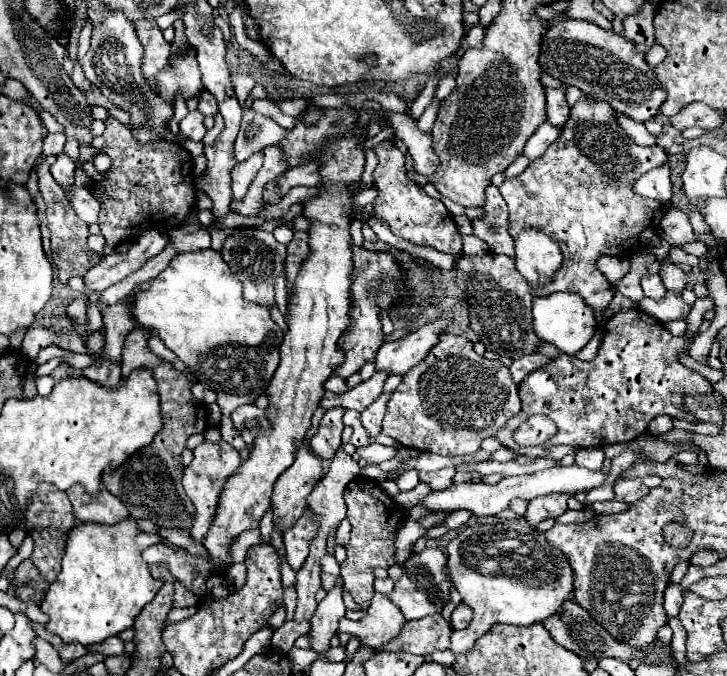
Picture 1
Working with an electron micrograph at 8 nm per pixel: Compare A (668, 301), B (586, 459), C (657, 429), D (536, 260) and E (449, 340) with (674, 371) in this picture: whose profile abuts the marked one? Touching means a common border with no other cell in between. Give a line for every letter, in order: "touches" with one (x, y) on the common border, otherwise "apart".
A: touches (650, 316)
B: touches (590, 447)
C: touches (655, 417)
D: apart
E: touches (515, 415)

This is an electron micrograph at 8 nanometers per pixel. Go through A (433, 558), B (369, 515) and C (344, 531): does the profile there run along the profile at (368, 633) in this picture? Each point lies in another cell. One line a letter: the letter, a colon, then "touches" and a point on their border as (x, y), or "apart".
A: touches (396, 607)
B: touches (370, 600)
C: apart

